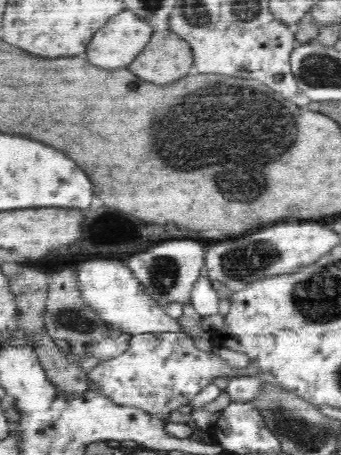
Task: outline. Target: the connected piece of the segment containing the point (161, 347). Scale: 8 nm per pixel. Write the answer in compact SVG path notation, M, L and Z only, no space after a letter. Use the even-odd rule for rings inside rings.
M182 333L140 334L135 335L128 343L127 351L119 356L112 356L109 361L97 363L87 374L93 382L89 389L93 393L104 395L115 405L135 407L150 413L164 423L174 409L189 405L191 399L207 385L211 385L217 377L253 377L260 369L248 365L235 369L214 355L197 349L193 339Z

